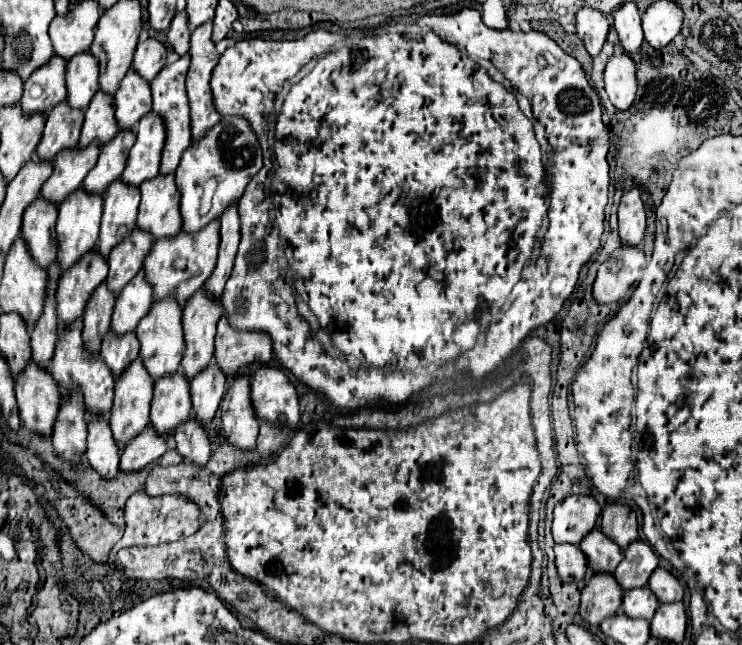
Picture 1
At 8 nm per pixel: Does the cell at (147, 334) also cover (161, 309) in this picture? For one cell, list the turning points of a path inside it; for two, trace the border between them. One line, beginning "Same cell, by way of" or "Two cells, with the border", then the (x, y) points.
Same cell, by way of (155, 340)

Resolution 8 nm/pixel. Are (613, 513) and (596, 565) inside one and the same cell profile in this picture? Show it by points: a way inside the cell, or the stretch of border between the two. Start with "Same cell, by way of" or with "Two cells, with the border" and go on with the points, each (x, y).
Two cells, with the border (598, 526), (609, 539), (614, 540), (623, 549)

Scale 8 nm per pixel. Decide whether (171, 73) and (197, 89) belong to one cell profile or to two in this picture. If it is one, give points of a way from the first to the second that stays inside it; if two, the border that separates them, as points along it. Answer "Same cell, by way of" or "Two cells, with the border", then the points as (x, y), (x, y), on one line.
Two cells, with the border (189, 53), (191, 56), (191, 64), (187, 73), (186, 88), (187, 95), (189, 98), (189, 107), (191, 110), (190, 118), (193, 141)

